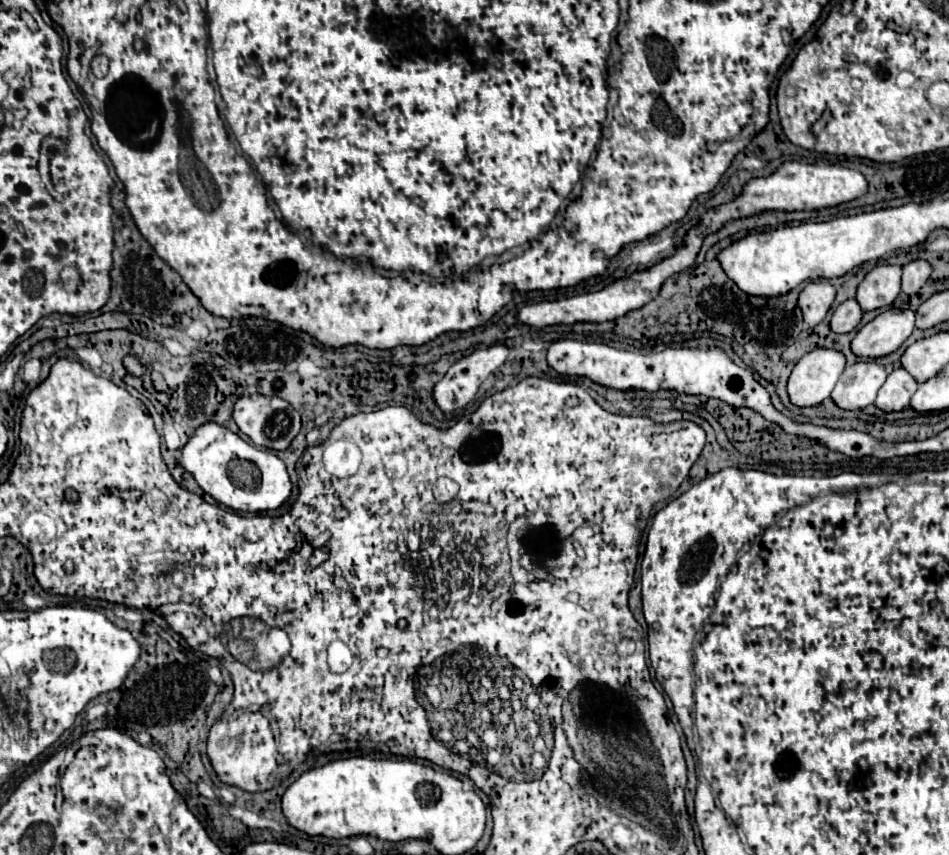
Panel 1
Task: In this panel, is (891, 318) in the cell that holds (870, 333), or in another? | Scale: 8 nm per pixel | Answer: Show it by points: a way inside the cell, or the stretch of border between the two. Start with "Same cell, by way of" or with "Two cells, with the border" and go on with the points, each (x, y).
Same cell, by way of (883, 331)

